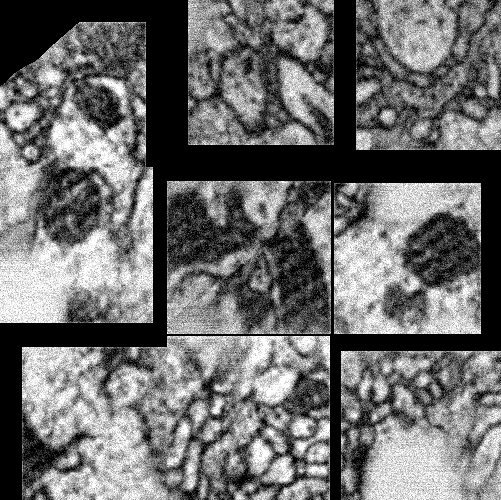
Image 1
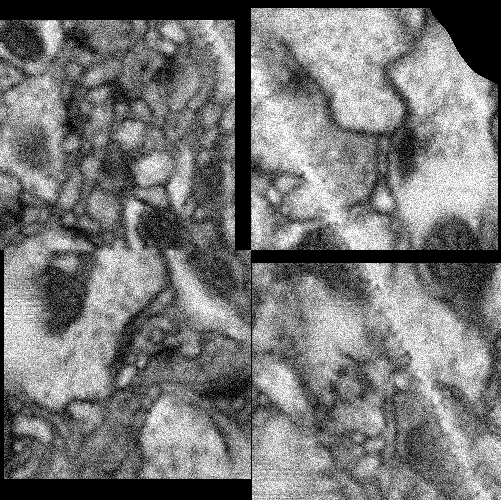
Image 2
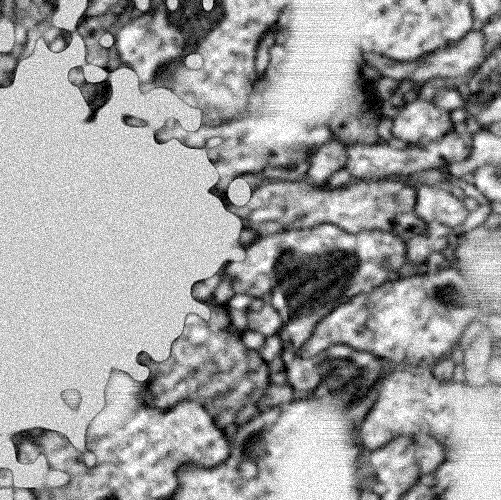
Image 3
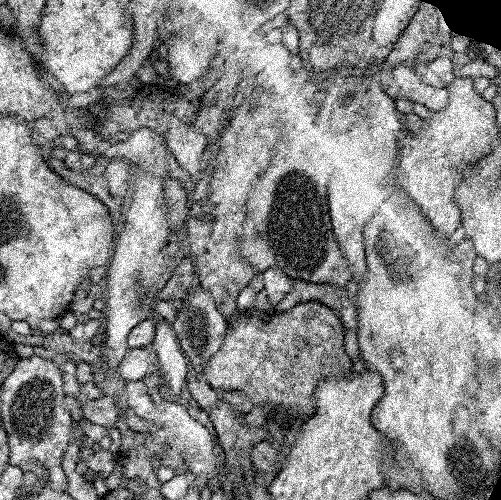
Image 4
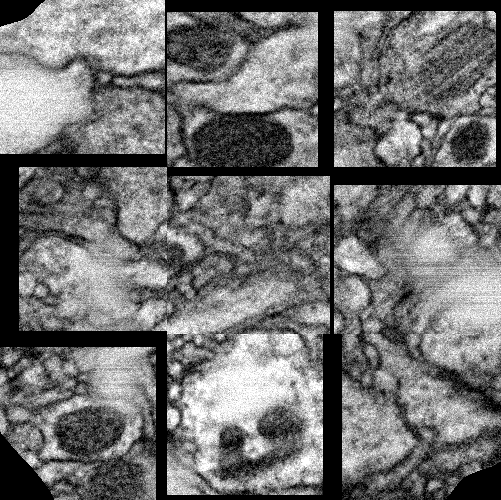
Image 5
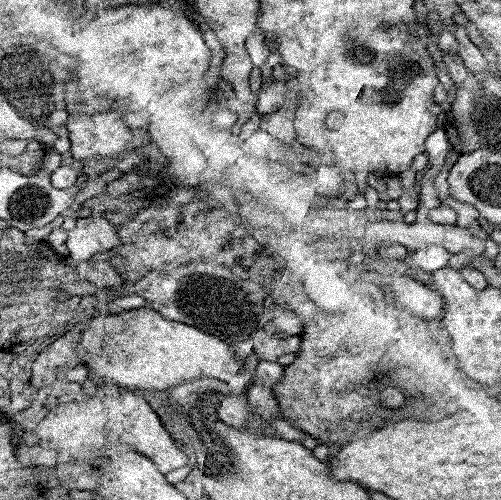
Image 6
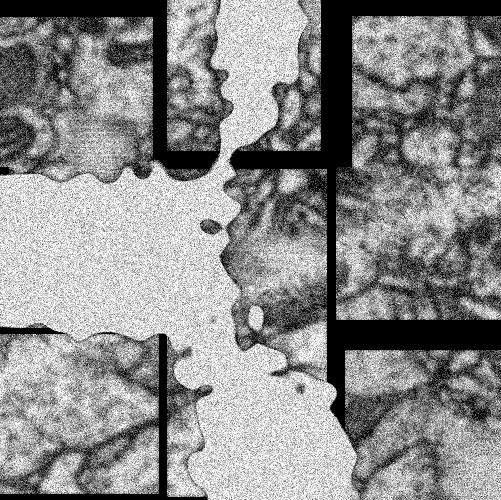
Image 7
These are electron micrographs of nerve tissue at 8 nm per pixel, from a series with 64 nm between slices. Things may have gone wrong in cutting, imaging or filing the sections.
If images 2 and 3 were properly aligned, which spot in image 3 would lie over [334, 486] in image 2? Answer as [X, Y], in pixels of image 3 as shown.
[483, 146]

